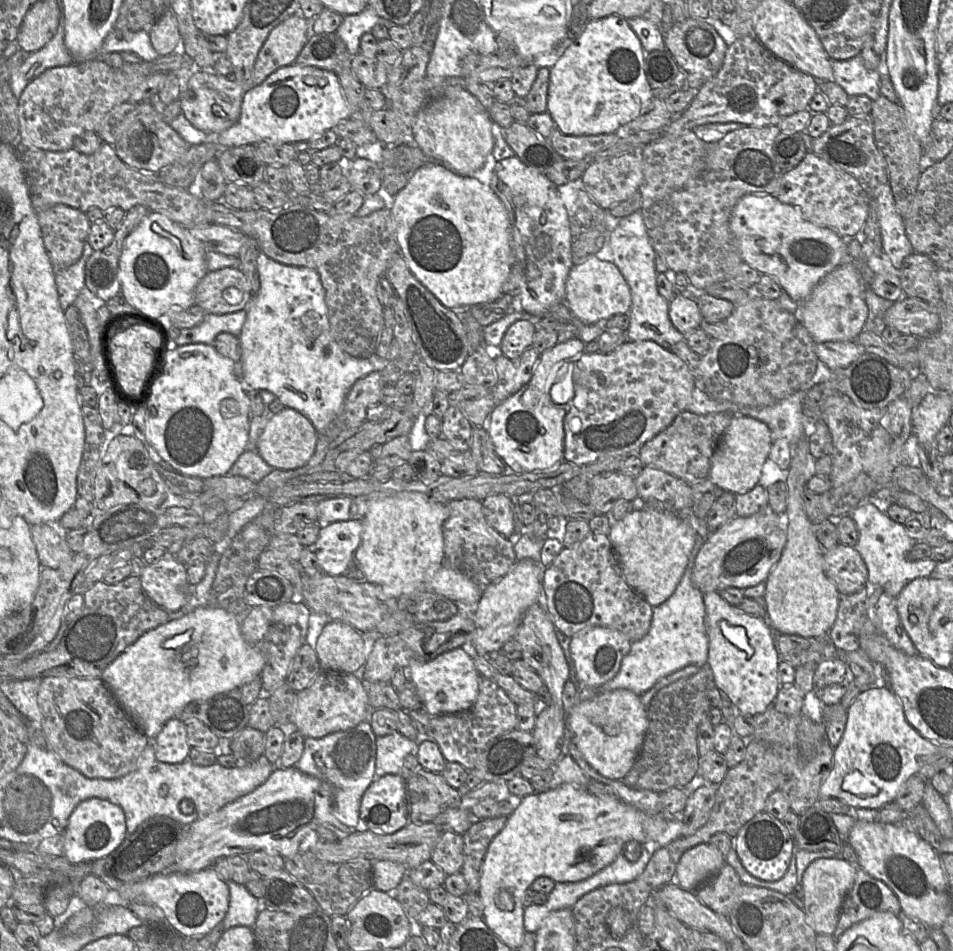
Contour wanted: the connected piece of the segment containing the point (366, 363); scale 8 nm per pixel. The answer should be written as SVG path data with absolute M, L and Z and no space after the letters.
M260 252L257 258L257 269L260 289L249 302L245 322L239 335L241 381L247 388L270 391L284 407L293 408L305 415L317 434L325 434L327 428L341 412L353 384L371 372L382 372L389 360L384 360L376 354L368 358L354 358L338 346L332 336L325 291L316 270L283 265L263 252Z

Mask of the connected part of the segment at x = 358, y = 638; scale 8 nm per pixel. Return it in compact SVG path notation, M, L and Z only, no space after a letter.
M329 620L319 635L315 651L321 670L360 674L365 664L363 634L351 625Z

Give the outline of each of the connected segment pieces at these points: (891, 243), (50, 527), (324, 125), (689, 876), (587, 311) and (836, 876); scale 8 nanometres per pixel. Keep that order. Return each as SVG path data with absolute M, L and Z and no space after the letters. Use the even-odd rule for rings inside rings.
M883 185L876 198L882 248L892 265L900 269L905 257L913 252L907 238L904 219L898 214L890 185Z
M42 523L31 526L31 535L41 567L59 568L72 559L73 552L65 539L67 529L57 523Z
M293 63L270 74L261 84L251 88L244 95L238 121L217 134L217 143L224 147L257 145L268 141L275 143L309 142L326 130L333 129L340 121L350 118L350 108L342 93L336 73L315 66Z
M709 843L687 850L676 867L674 883L686 891L695 892L725 864L721 852Z
M596 255L583 259L571 268L565 283L565 303L573 315L584 324L608 320L618 314L627 314L631 307L630 288L616 265Z
M836 854L834 858L814 860L804 872L802 878L804 912L807 923L816 934L833 935L845 897L852 888L856 877L856 869Z

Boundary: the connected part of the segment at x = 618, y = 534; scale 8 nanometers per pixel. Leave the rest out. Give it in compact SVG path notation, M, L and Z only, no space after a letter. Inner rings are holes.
M641 508L631 509L623 519L612 523L608 537L625 581L654 608L665 602L675 591L687 566L696 534L693 526L676 513L664 509Z

